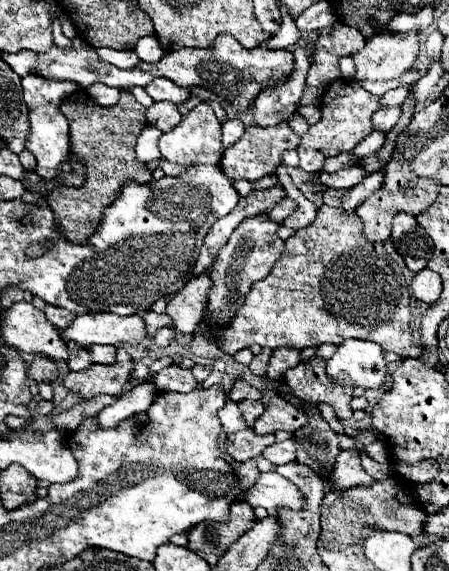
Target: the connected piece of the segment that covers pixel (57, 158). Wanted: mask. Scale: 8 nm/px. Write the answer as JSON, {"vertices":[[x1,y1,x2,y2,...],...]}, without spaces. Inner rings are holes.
{"vertices":[[25,76,21,79,25,104,29,108,29,134,25,138,25,148,37,158,35,172,43,180,57,180,63,186,81,188,85,182,85,166,79,158,73,156,69,146,69,126,59,110,65,96,69,96,75,90,73,82,57,82,57,80,45,80,43,76],[63,164,71,164,69,172,63,172]]}

